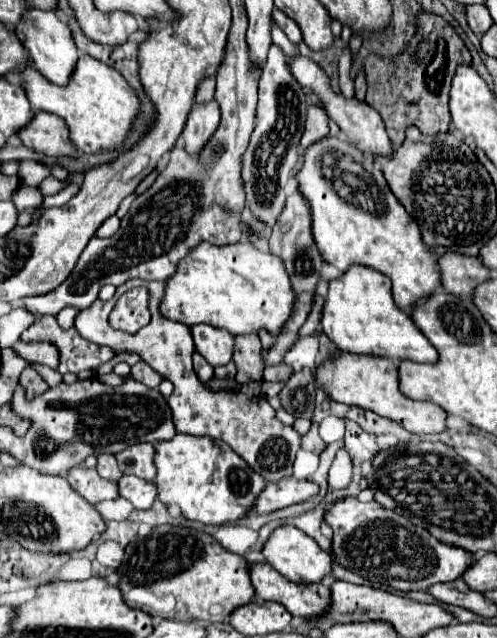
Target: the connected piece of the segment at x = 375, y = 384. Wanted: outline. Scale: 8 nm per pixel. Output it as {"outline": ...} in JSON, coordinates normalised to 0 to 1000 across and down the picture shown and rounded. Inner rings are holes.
{"outline":[[[686,553],[678,563],[658,563],[650,572],[642,572],[634,582],[634,591],[666,625],[694,635],[718,635],[726,641],[779,654],[811,666],[823,679],[855,682],[855,679],[891,679],[899,672],[895,666],[899,647],[887,638],[879,638],[875,632],[831,629],[803,613],[803,569],[799,566]]]}

